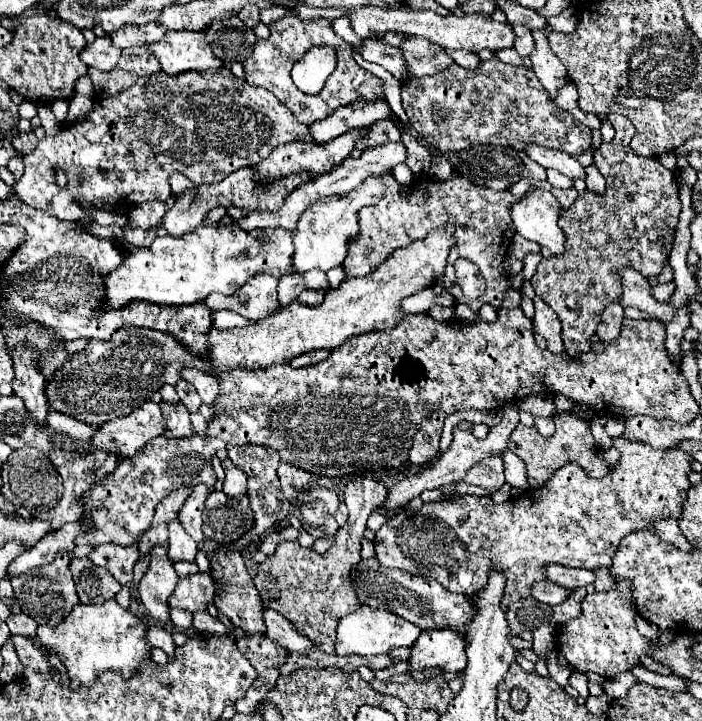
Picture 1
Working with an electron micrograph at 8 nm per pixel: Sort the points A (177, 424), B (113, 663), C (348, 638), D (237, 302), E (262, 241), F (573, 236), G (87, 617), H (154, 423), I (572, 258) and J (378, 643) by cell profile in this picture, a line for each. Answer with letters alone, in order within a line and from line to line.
A
B G
C J
D
E
F I
H

